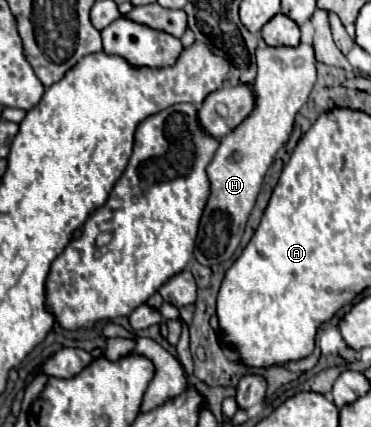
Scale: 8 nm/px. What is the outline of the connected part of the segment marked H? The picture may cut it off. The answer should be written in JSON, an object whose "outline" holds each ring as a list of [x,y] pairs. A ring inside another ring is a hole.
{"outline":[[[300,44],[296,48],[258,46],[256,62],[258,76],[252,84],[256,94],[256,108],[234,132],[220,140],[214,160],[206,168],[212,192],[200,220],[200,230],[194,248],[194,258],[202,266],[226,262],[238,248],[246,220],[260,192],[264,174],[280,146],[288,140],[294,116],[306,104],[316,82],[316,60],[310,44]]]}

